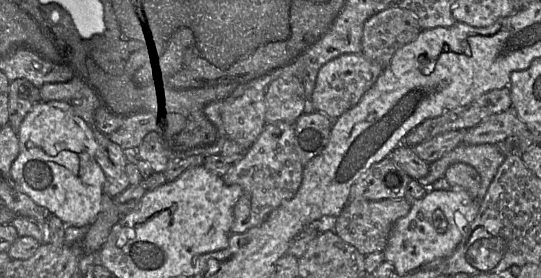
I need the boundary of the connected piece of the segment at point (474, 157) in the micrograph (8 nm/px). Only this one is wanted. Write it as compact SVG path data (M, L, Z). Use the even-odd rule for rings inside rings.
M461 143L441 159L430 163L428 175L417 181L425 186L430 186L436 180L444 178L447 168L452 164L468 164L476 169L480 175L480 189L475 199L480 205L504 160L505 155L503 154L502 145L468 145Z

